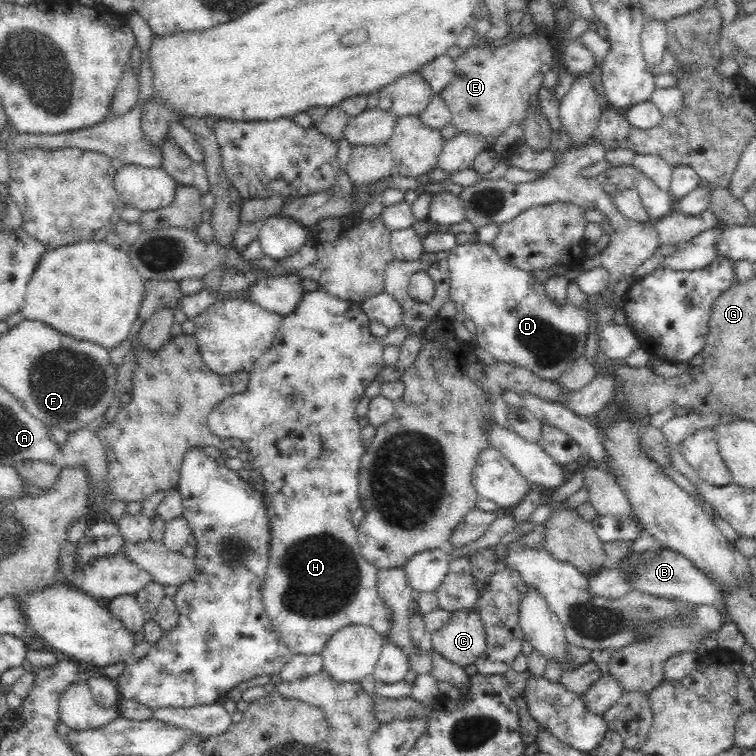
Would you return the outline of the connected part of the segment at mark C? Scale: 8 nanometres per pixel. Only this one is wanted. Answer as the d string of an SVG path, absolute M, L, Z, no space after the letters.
M479 608L452 611L452 618L431 636L432 649L450 662L465 667L485 651L486 630Z

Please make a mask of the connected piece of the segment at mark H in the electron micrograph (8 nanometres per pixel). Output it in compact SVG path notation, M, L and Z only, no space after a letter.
M320 288L314 291L306 291L302 300L294 312L284 315L283 325L277 330L272 346L262 354L257 361L254 361L249 370L249 384L244 391L238 395L226 396L216 408L208 414L208 428L214 435L225 438L238 438L248 446L248 467L254 468L264 477L264 492L266 513L271 525L271 550L269 564L266 570L265 589L263 590L263 603L274 629L280 633L280 638L286 646L298 654L318 654L322 652L324 645L329 641L332 634L344 626L359 624L367 625L374 631L386 636L391 630L393 613L388 605L384 606L384 599L378 596L377 589L377 568L362 557L360 546L357 542L357 531L352 523L352 514L361 507L359 490L359 466L361 456L365 451L366 443L360 434L360 425L356 414L356 405L360 402L364 391L372 382L379 379L378 373L385 366L382 360L384 346L379 339L370 333L371 320L364 314L361 303L348 300L340 300L326 290Z

